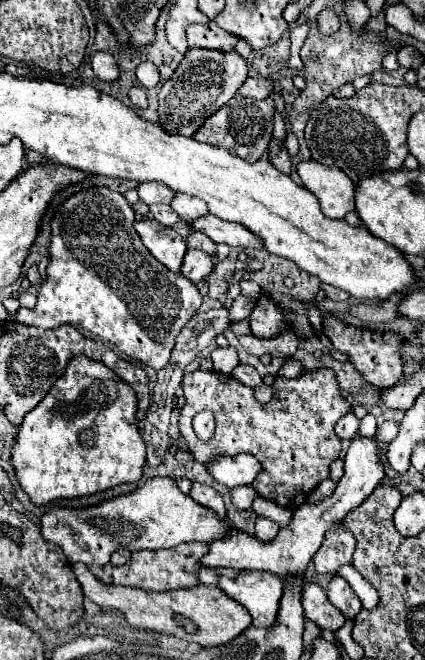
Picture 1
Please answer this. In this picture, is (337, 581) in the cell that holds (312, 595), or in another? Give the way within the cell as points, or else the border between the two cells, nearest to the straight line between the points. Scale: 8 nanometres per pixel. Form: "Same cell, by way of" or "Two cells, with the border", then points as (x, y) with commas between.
Two cells, with the border (326, 589), (330, 603), (332, 603), (334, 607), (337, 607), (344, 614), (344, 617), (347, 620)

